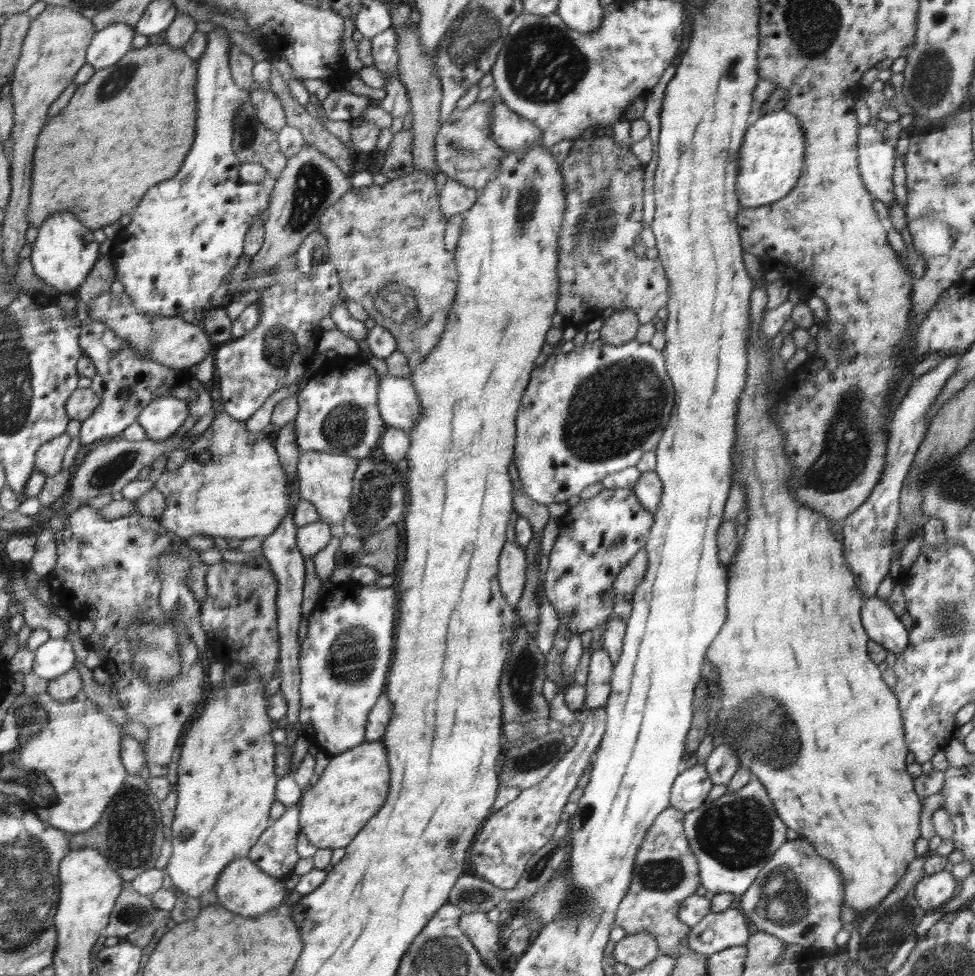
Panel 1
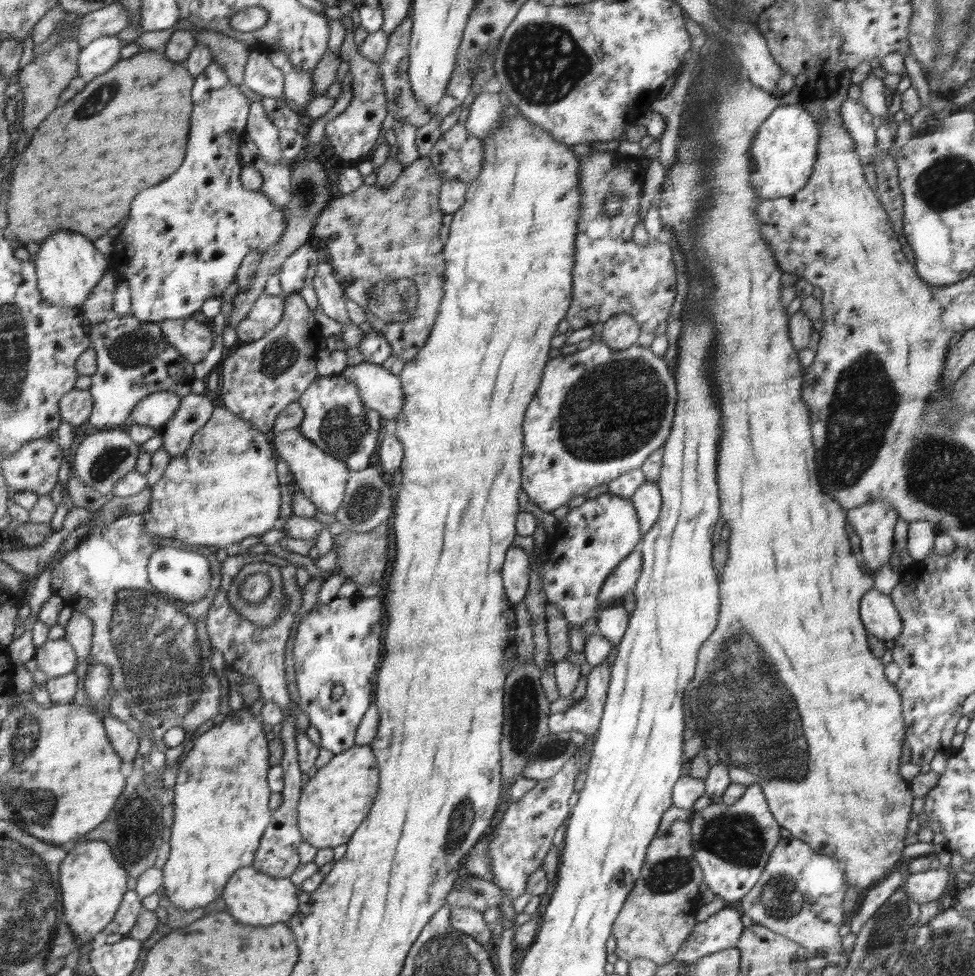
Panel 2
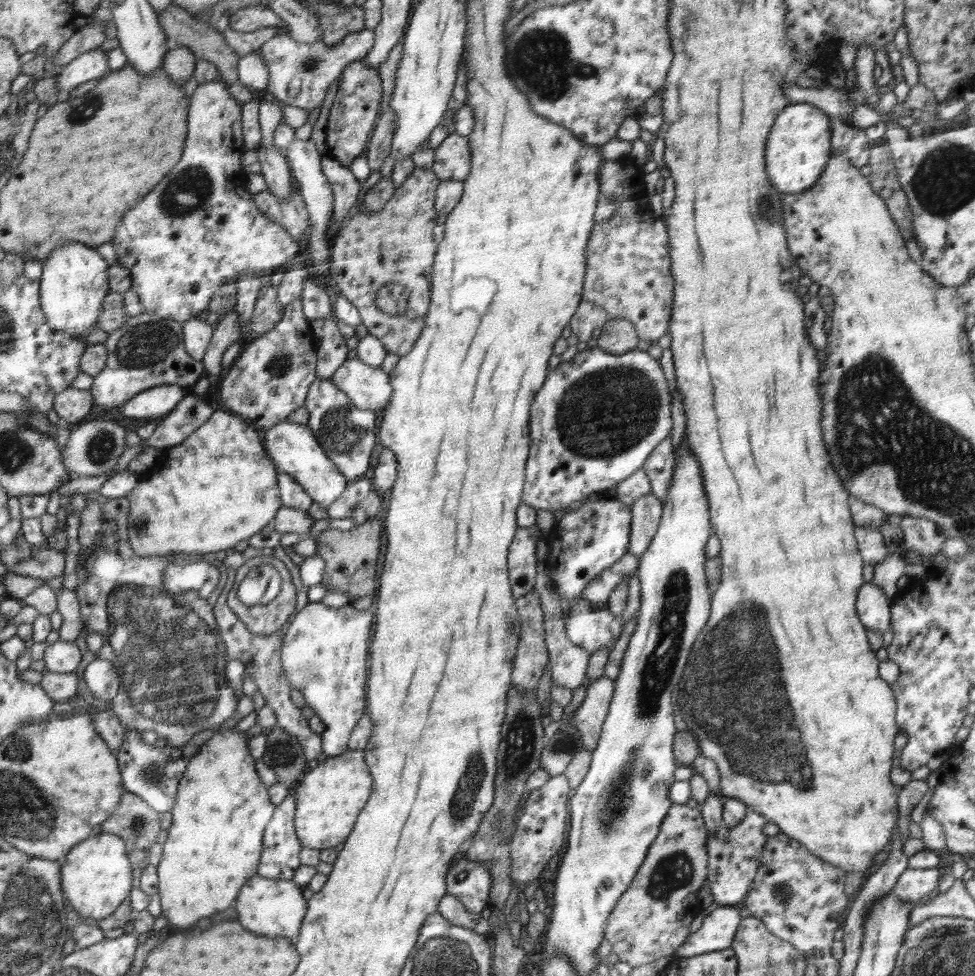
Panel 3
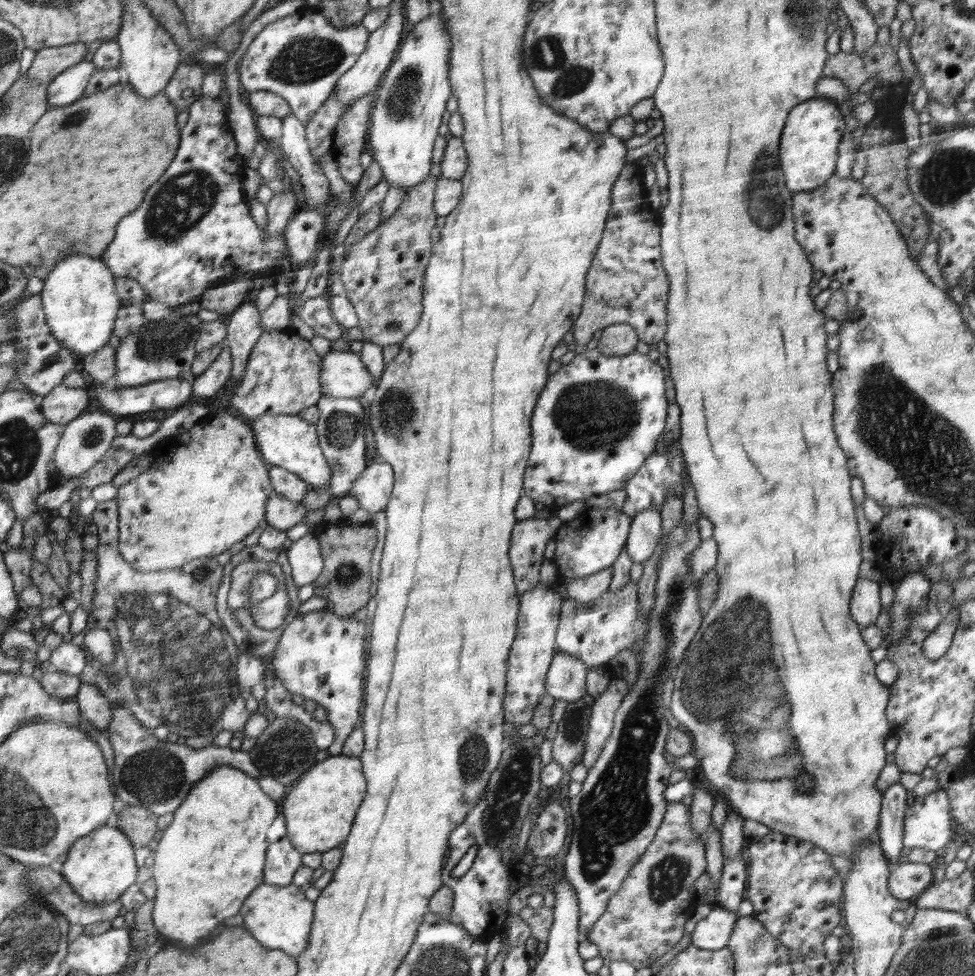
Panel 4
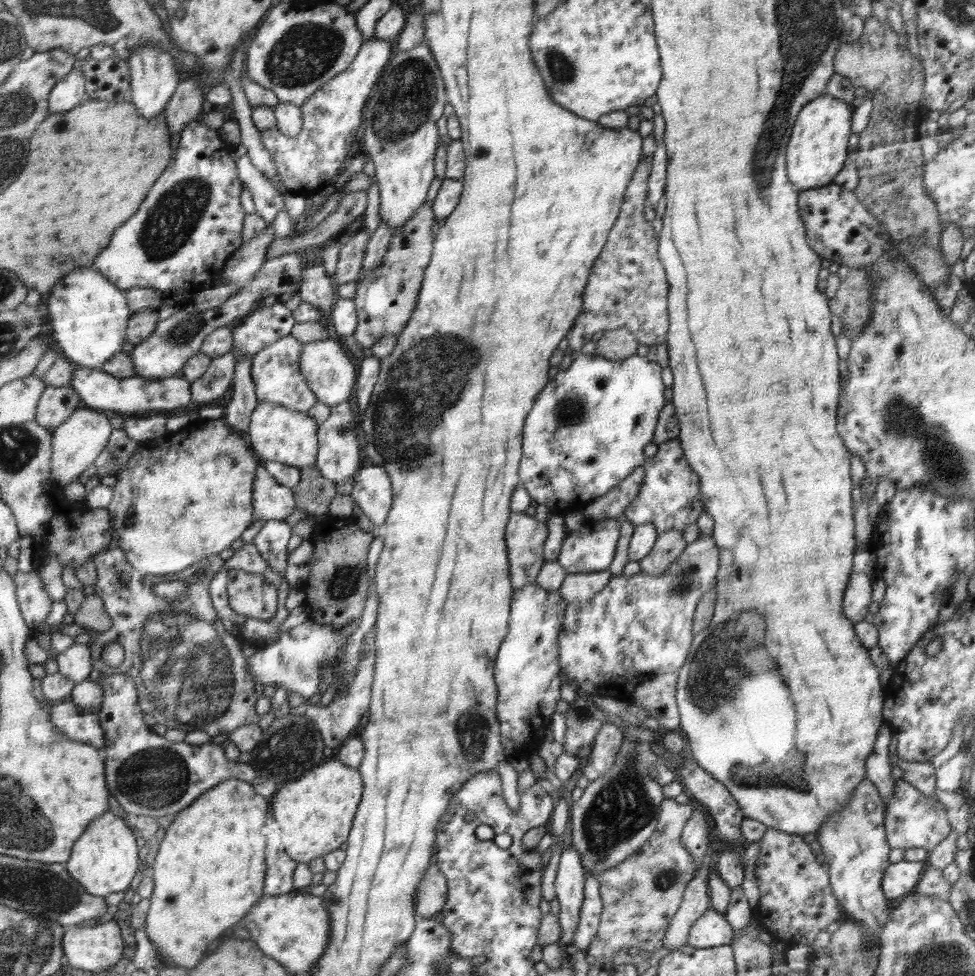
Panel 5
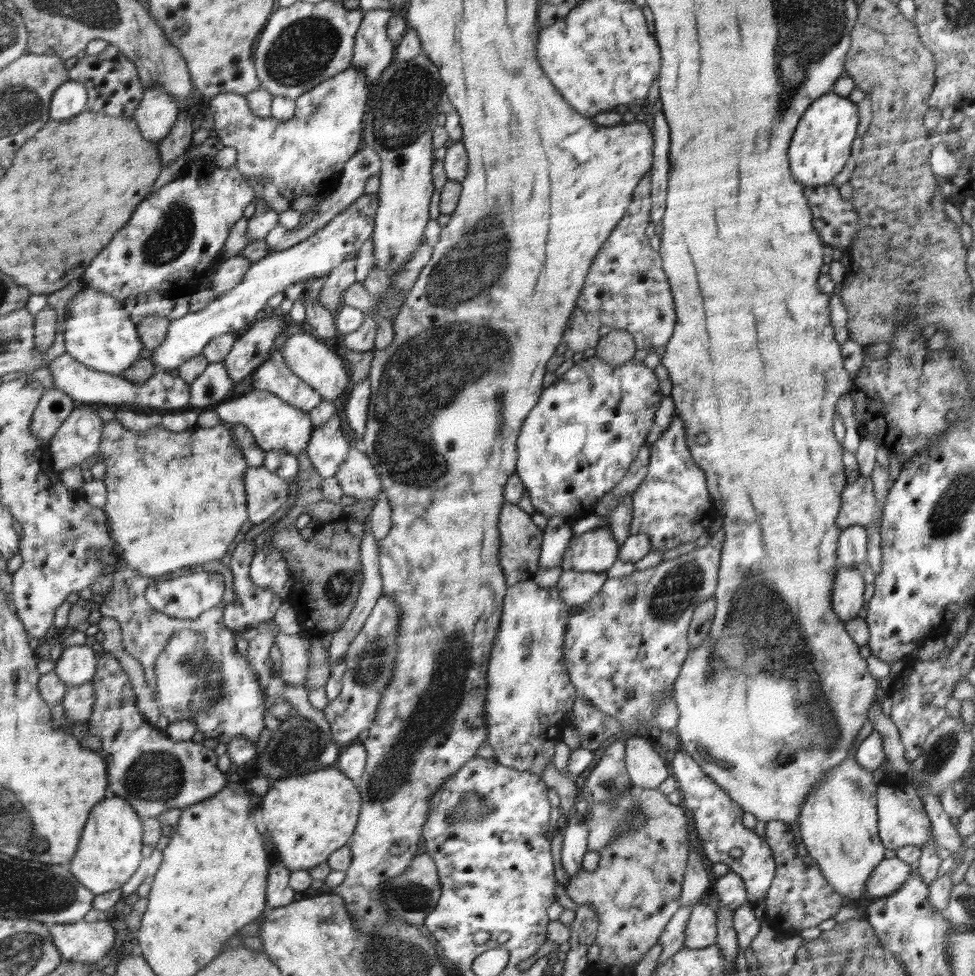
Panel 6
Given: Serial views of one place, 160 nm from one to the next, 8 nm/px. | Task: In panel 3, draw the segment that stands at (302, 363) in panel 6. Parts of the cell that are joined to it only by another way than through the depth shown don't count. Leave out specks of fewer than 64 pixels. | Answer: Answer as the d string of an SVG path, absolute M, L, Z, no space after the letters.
M357 356L346 359L329 380L343 390L360 410L380 412L393 396L390 374L370 366Z

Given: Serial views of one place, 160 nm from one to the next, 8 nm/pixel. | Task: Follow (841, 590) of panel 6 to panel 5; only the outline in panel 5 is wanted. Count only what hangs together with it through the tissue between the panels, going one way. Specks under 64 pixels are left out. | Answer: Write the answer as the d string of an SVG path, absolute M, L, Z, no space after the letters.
M852 572L842 599L842 612L853 623L864 620L872 607L873 586L871 577Z

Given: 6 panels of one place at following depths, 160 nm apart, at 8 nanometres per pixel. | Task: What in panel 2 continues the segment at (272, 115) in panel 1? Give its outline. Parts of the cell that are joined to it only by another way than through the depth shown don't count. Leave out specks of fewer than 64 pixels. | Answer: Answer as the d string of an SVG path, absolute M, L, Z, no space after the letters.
M262 101L251 104L251 117L248 118L248 140L255 142L259 148L260 158L264 165L282 163L279 145L279 130L268 119Z

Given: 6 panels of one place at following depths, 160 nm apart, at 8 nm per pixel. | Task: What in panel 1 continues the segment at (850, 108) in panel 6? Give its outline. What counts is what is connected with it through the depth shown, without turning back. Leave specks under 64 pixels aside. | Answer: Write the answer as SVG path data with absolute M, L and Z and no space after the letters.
M787 111L770 112L758 118L744 137L744 150L739 150L740 202L745 208L772 204L798 184L804 162L805 136L801 122Z

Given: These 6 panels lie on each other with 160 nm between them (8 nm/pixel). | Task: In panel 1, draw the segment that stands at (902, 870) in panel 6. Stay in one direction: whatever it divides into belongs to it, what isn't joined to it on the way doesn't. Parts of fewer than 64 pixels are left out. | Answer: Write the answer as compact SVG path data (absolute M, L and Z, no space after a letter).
M945 870L925 876L915 888L919 907L925 912L938 910L942 904L945 905L953 899L957 883L954 876Z

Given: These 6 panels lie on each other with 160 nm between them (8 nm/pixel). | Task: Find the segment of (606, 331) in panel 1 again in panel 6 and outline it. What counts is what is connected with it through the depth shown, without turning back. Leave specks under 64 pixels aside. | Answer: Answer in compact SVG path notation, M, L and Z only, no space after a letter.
M618 330L610 331L600 337L599 345L595 348L596 357L603 359L604 362L611 363L612 366L619 367L634 358L634 352L638 346L628 331Z

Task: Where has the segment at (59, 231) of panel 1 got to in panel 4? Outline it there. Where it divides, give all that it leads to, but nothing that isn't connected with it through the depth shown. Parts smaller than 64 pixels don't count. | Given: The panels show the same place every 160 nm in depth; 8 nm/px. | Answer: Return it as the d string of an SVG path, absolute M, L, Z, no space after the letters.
M91 256L64 258L43 280L43 310L47 311L48 326L59 341L76 354L85 357L108 345L109 338L115 335L115 320L122 299L115 290L115 277L107 266Z

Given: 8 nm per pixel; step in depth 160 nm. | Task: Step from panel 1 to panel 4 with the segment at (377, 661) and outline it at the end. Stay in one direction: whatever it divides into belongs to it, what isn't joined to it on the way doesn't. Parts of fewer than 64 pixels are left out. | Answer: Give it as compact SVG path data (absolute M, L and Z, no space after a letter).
M318 610L307 612L294 617L289 625L284 626L284 632L281 634L277 644L275 654L270 659L270 665L266 667L259 658L246 652L239 658L239 685L240 690L252 688L254 685L263 682L266 676L266 670L272 670L272 676L280 679L288 691L296 694L302 694L305 700L314 700L322 706L328 713L327 721L331 726L335 726L335 740L327 748L329 756L340 755L343 749L344 741L348 738L350 732L356 726L356 720L360 716L360 706L362 706L362 670L364 670L364 621L359 621L353 616L338 617L328 611Z

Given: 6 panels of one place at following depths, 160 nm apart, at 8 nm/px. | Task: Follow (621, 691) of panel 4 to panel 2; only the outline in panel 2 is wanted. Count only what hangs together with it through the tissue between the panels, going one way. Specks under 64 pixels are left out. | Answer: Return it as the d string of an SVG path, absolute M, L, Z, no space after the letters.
M607 663L594 666L587 676L584 696L566 711L549 716L549 733L560 734L578 730L595 738L603 718L603 706L607 702L610 680L611 668Z

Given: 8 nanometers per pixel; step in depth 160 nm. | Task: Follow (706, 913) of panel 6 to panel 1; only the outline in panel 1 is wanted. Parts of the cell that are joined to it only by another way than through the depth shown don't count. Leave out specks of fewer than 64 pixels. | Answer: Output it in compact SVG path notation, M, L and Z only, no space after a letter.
M727 908L724 912L708 913L692 927L687 934L688 950L707 954L719 953L720 950L746 945L749 940L746 918L738 909Z

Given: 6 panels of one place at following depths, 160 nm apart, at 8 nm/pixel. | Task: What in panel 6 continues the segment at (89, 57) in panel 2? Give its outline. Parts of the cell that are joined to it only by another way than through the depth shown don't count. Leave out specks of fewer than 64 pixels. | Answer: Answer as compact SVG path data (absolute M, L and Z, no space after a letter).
M69 80L56 90L56 98L51 101L52 120L68 120L86 110L87 90L82 82Z

